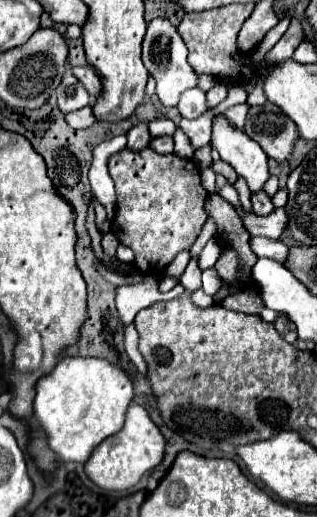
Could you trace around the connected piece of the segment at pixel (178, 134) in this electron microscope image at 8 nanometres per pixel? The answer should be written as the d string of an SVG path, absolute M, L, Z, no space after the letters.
M181 129L175 131L173 139L175 139L175 153L177 153L179 157L183 157L183 159L193 159L193 151L195 151L195 149L191 147L189 137L187 137Z

